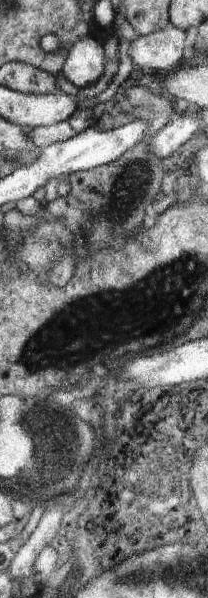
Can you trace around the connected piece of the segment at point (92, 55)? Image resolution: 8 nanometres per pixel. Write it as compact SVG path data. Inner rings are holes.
M97 36L75 41L68 50L60 76L78 89L95 84L103 72L104 57L101 47Z

